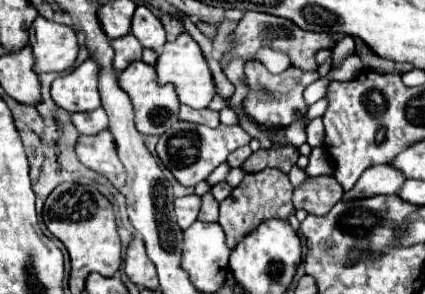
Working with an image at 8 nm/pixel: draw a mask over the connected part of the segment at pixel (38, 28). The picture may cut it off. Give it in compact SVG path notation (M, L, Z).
M38 16L30 28L30 46L36 56L36 72L64 72L74 66L78 38L74 28Z

